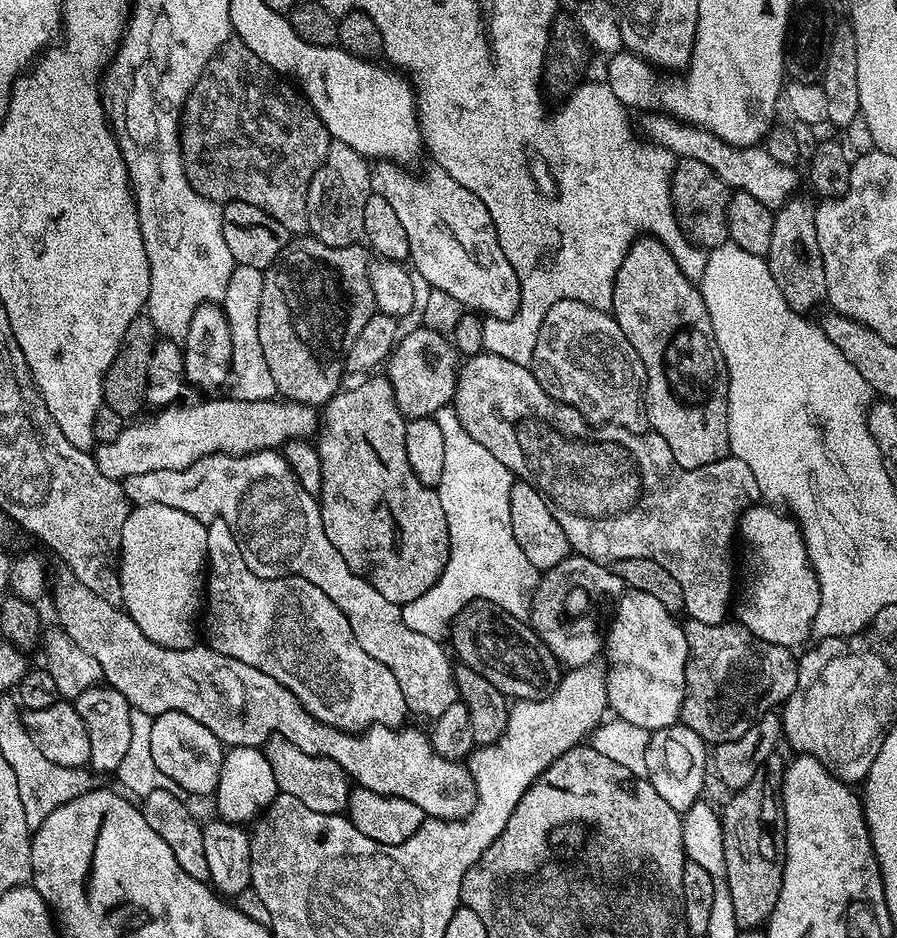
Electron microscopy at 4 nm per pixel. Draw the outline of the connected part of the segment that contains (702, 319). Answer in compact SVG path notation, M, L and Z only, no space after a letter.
M640 238L637 239L636 243L633 244L631 248L629 248L626 258L622 262L622 266L616 275L610 313L611 316L617 320L618 326L622 328L623 334L626 334L626 338L630 340L631 345L634 346L635 350L638 350L639 357L642 358L642 363L645 366L646 372L644 404L645 412L648 415L648 427L651 431L656 432L662 437L666 442L666 446L670 446L670 454L674 458L674 462L683 468L705 468L710 462L718 462L723 456L729 455L728 371L724 369L722 350L716 341L714 326L710 322L710 314L706 310L706 302L702 298L699 287L682 274L678 262L674 262L670 250L661 242L661 240Z

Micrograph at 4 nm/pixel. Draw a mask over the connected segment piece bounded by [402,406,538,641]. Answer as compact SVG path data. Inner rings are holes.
M455 407L440 408L434 419L438 422L438 430L442 430L442 438L446 442L446 466L442 466L442 478L438 485L440 501L446 505L448 513L448 533L450 534L450 550L448 561L434 586L422 594L422 598L414 598L414 602L403 605L405 617L424 616L427 631L435 640L443 641L449 635L452 620L462 609L475 600L491 600L500 605L502 610L511 616L527 617L530 612L530 597L538 583L538 573L534 566L522 554L522 546L518 546L518 538L514 538L514 526L510 526L510 490L514 483L512 472L486 446L478 446L470 434L456 417Z

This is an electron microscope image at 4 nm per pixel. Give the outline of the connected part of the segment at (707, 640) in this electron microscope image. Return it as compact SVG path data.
M688 618L683 626L688 665L679 723L694 730L709 745L742 738L750 726L767 712L779 709L794 694L800 665L793 649L759 640L739 622L707 624Z

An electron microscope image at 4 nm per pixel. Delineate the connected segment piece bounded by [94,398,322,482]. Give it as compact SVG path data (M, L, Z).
M280 398L271 400L200 400L197 404L177 402L151 413L149 420L137 419L118 434L114 442L96 444L98 470L111 480L124 481L134 474L154 474L154 470L182 470L204 456L221 452L245 456L251 452L283 449L291 440L315 437L322 420L311 404L293 404Z

